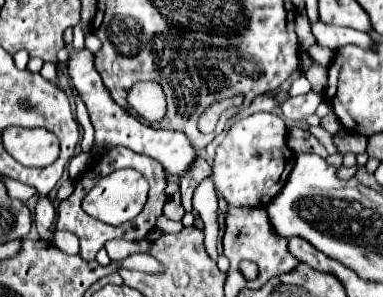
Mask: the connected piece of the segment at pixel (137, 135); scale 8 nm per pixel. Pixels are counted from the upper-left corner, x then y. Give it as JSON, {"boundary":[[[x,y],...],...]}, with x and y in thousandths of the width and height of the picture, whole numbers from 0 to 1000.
{"boundary":[[[232,168],[191,175],[175,222],[180,222],[180,256],[191,269],[191,290],[206,310],[206,330],[222,343],[227,377],[238,391],[238,418],[248,431],[248,485],[290,485],[290,492],[342,498],[358,519],[405,532],[410,545],[420,545],[431,559],[431,572],[441,572],[446,586],[462,586],[462,593],[473,593],[478,572],[488,572],[488,559],[504,552],[509,505],[499,498],[483,451],[467,451],[452,438],[399,438],[394,424],[379,424],[363,404],[352,404],[347,391],[337,391],[326,370],[316,370],[316,357],[305,357],[295,343],[295,330],[285,323],[285,303],[269,290],[264,256],[243,222],[243,182]]]}

